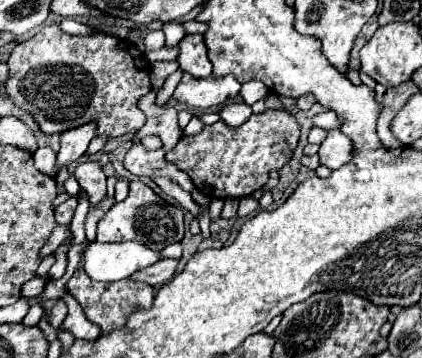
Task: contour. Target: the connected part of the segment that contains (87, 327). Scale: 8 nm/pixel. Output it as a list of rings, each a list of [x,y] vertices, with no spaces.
[[[65,293],[63,295],[67,307],[69,307],[69,313],[63,321],[63,329],[71,331],[77,339],[85,339],[85,341],[95,341],[99,335],[101,335],[101,327],[97,327],[95,323],[89,323],[89,319],[85,319],[85,313],[79,309],[79,303],[73,299],[73,295]]]

